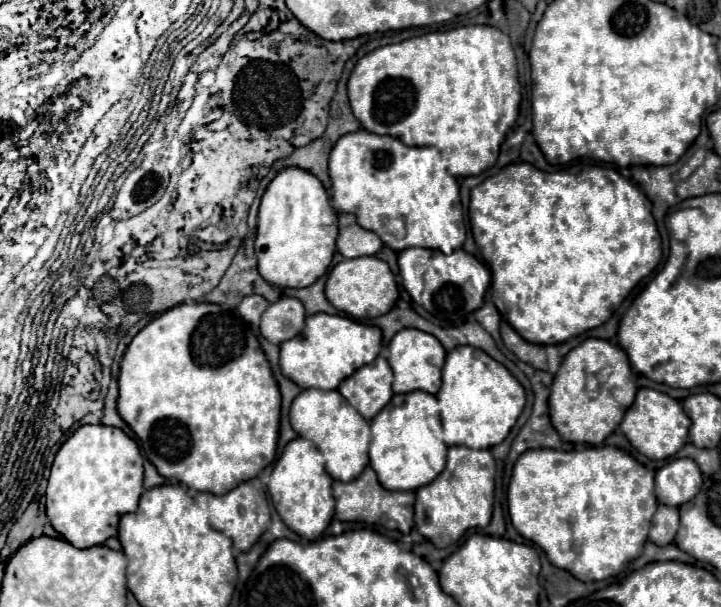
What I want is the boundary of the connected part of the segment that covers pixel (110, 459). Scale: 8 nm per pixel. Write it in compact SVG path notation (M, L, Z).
M103 424L79 426L55 454L51 476L45 493L46 514L51 526L75 548L89 548L103 544L107 538L117 536L117 524L123 514L135 512L143 492L143 458L139 446L121 428Z

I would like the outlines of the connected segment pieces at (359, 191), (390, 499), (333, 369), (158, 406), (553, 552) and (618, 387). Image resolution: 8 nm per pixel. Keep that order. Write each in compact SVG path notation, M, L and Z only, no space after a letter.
M369 130L351 132L341 136L331 150L329 158L329 189L331 205L337 212L349 212L357 216L361 228L375 232L385 246L403 250L409 246L433 248L443 254L451 254L465 242L465 224L459 198L459 182L453 178L435 146L405 146L393 136L373 134Z
M367 466L359 478L351 480L351 482L333 482L333 492L335 492L335 516L343 522L355 522L355 520L363 520L363 522L371 522L371 524L379 524L383 528L389 530L401 530L403 534L407 534L413 528L413 512L411 512L411 504L415 502L415 494L413 492L391 492L385 490L375 476L375 470L371 466Z
M313 314L307 316L303 332L281 346L281 368L301 388L335 390L341 380L351 376L357 368L371 364L383 348L383 334L377 326L357 322L339 314Z
M193 302L193 304L179 304L163 314L159 314L155 320L151 320L127 346L123 360L121 360L121 374L119 374L119 414L123 420L131 426L131 430L141 440L141 446L151 460L151 464L157 468L157 472L165 478L177 478L187 488L199 490L199 492L211 492L211 494L223 494L235 488L235 484L241 484L243 480L255 478L265 466L269 466L275 460L277 454L277 436L279 436L279 410L281 410L281 396L279 386L275 384L269 360L265 352L259 346L257 336L251 332L249 324L233 310L221 310L219 304L209 302Z
M589 446L569 452L551 448L527 450L515 462L509 482L509 518L523 538L531 540L547 552L553 566L569 570L575 578L581 578L581 582L605 580L619 574L629 560L641 554L649 534L651 516L657 508L653 488L653 472L637 462L631 454L615 446Z
M589 338L565 356L555 374L549 396L551 424L567 442L601 444L621 424L627 408L635 400L635 394L635 372L631 370L623 348L609 340Z

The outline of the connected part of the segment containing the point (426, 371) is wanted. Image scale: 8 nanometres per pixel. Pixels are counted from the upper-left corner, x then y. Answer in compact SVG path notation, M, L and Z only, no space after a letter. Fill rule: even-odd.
M417 328L399 330L387 346L387 362L395 374L393 392L403 394L403 392L413 392L413 390L423 390L429 394L437 394L439 384L441 384L441 368L445 362L445 354L447 354L445 348L439 344L435 336L421 332Z

